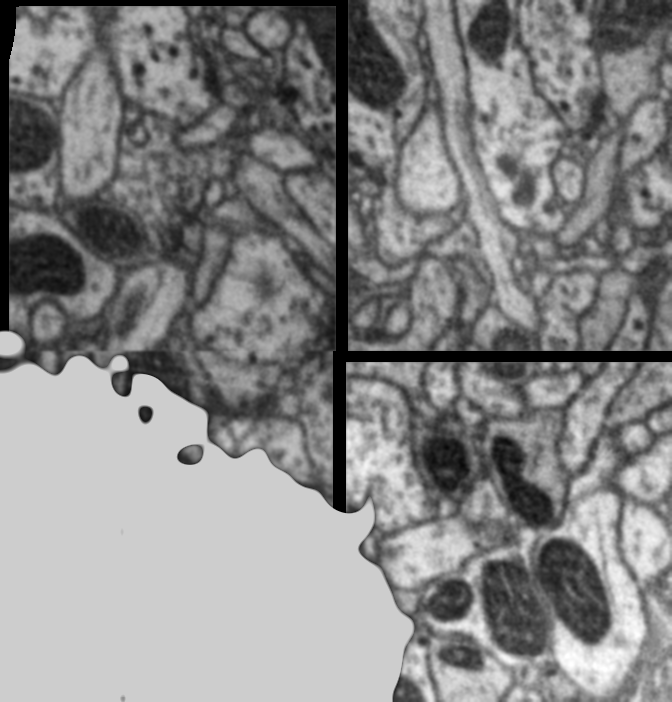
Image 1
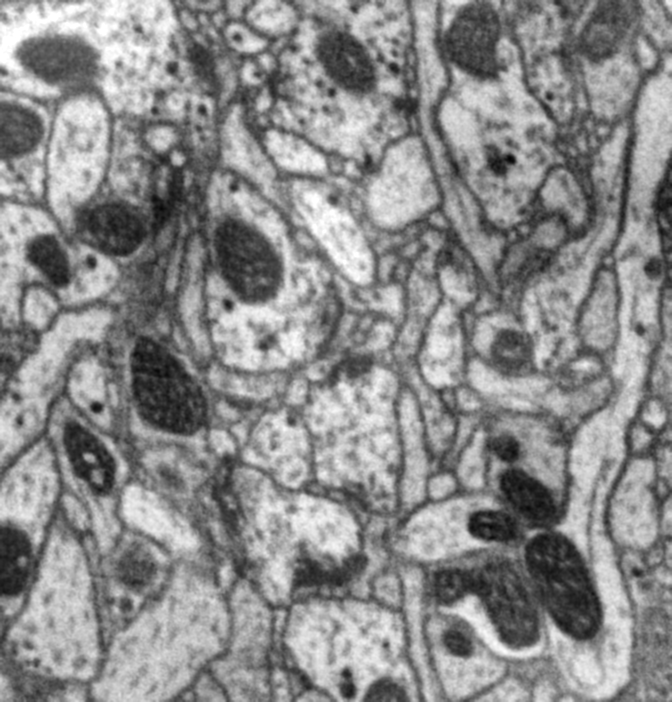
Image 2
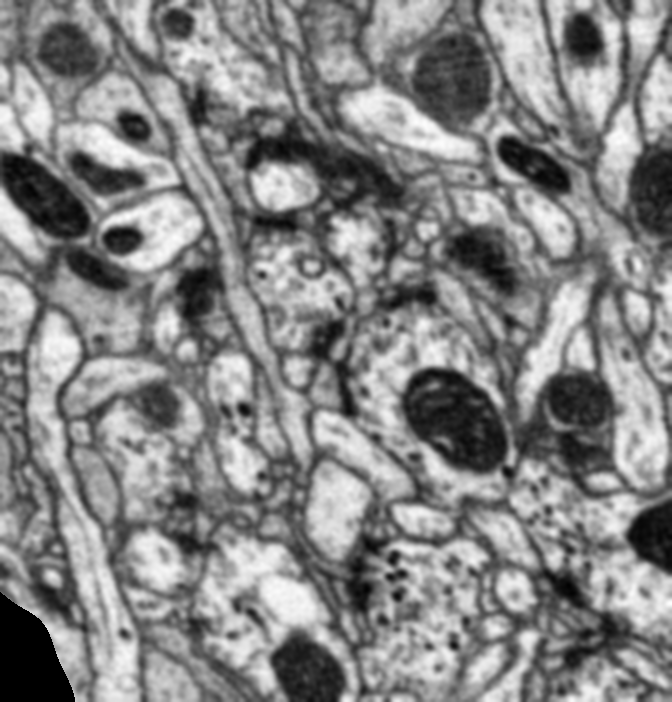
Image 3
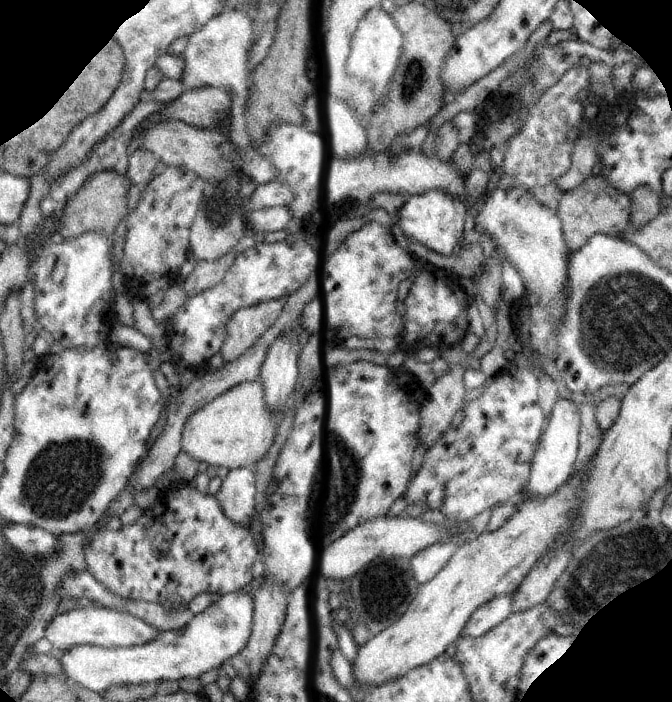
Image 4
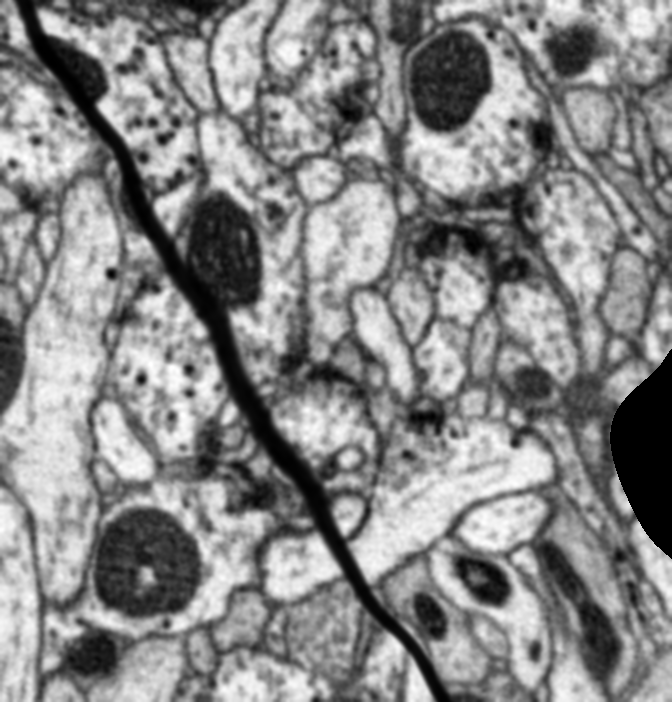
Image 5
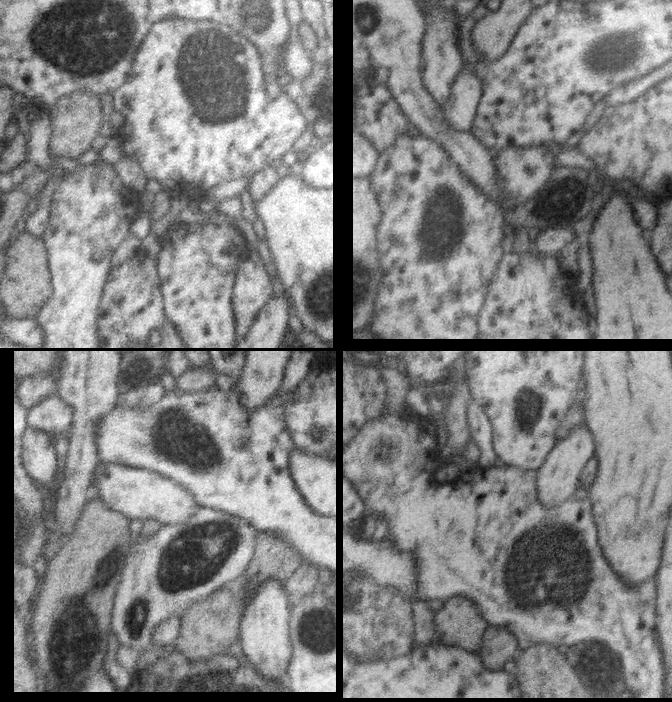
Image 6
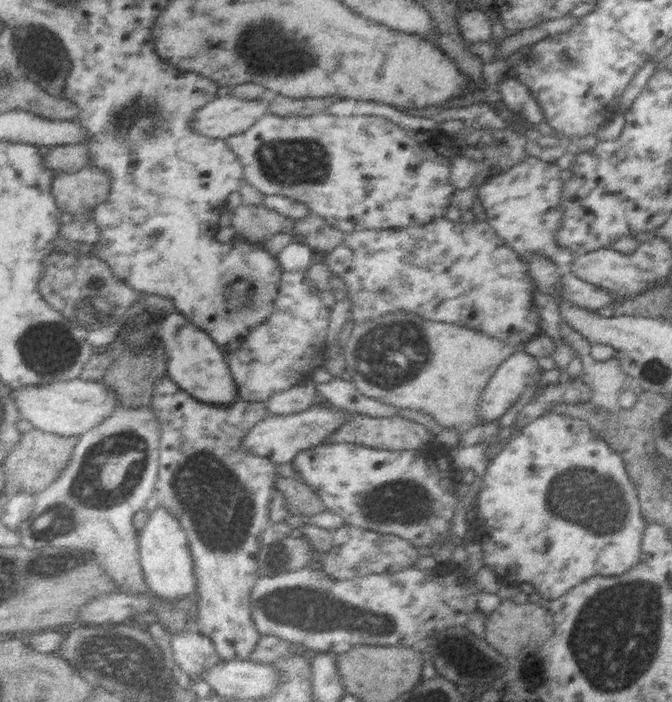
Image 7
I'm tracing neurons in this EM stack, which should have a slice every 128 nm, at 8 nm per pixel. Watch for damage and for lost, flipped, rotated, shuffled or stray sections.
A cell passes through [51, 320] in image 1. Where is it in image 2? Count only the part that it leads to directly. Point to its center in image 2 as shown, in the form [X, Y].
[40, 307]

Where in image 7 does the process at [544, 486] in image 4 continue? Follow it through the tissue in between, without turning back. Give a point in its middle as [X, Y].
[225, 115]

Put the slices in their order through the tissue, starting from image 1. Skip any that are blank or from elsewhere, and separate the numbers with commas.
1, 2, 3, 4, 5, 6, 7

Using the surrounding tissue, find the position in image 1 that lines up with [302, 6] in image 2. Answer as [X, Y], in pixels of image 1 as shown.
[310, 11]

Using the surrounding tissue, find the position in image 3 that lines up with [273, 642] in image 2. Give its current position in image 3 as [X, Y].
[300, 55]

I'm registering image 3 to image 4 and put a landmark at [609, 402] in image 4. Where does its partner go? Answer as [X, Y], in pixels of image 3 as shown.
[517, 130]

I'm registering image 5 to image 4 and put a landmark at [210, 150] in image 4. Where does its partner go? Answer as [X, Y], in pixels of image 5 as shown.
[564, 414]

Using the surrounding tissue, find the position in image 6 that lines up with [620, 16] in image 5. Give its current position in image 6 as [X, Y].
[42, 9]

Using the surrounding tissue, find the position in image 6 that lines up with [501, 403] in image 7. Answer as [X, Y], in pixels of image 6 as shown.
[299, 177]

